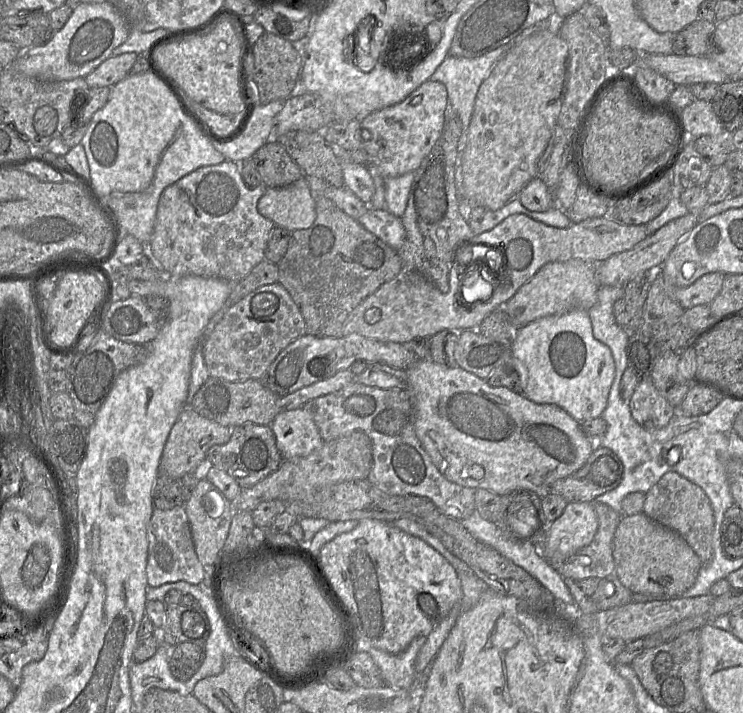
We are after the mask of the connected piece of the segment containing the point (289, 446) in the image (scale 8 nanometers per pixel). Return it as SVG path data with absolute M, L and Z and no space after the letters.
M304 408L280 411L269 426L284 460L305 457L323 443L314 420Z

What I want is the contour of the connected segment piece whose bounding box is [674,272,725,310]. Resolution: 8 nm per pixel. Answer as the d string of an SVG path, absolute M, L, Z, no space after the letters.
M708 273L697 279L693 284L674 290L674 296L684 310L698 305L710 305L719 294L725 274Z

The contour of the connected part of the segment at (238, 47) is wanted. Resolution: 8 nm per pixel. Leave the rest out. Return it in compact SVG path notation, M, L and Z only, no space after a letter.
M222 20L207 34L191 36L182 41L158 47L154 52L154 60L166 74L178 83L187 104L204 124L214 134L225 136L237 127L245 111L241 94L241 65L246 50L247 45L238 23L233 20Z

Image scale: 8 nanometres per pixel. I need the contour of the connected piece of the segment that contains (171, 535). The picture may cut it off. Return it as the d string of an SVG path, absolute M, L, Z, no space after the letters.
M176 506L169 510L154 508L147 525L147 539L146 575L148 586L159 587L166 583L178 581L185 581L193 585L202 583L205 578L206 568L196 554L184 506Z

